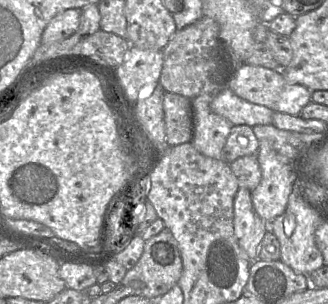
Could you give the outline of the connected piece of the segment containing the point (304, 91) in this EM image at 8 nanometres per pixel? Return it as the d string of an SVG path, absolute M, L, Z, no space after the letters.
M246 63L232 72L227 79L227 87L248 102L266 106L274 112L290 115L299 115L301 110L311 102L312 91L303 85L288 83L282 70L273 70Z

